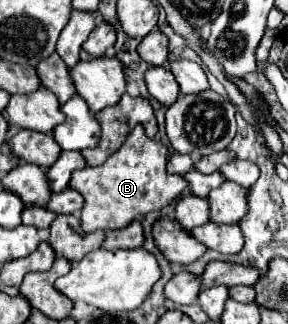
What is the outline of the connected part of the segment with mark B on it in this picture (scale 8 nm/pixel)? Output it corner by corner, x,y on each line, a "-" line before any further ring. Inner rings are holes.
136,126
126,142
120,146
120,150
114,152
104,164
88,166
74,172
70,188
82,192
86,200
80,216
84,232
110,232
126,228
132,220
142,218
148,212
162,210
164,206
174,202
188,184
184,176
168,176
166,162
168,148
162,142
148,138
142,126

